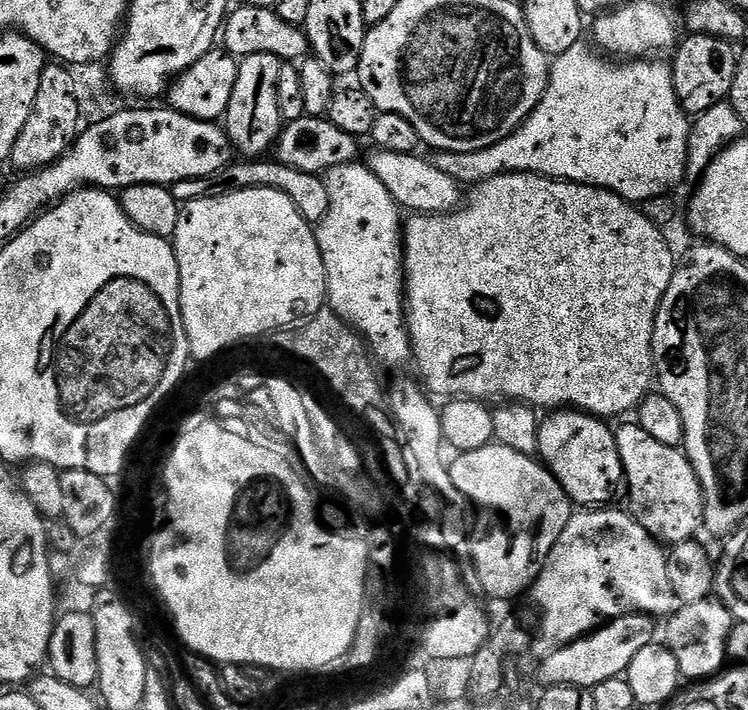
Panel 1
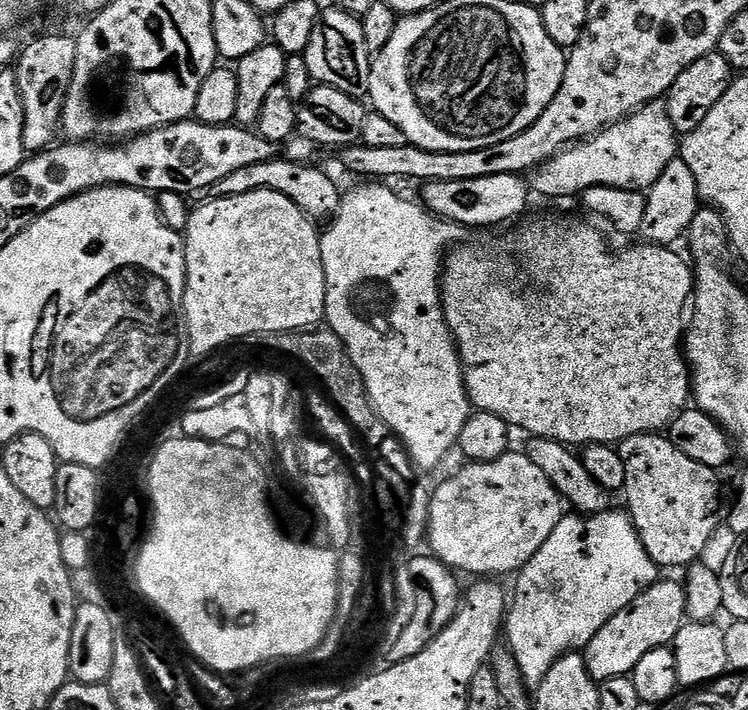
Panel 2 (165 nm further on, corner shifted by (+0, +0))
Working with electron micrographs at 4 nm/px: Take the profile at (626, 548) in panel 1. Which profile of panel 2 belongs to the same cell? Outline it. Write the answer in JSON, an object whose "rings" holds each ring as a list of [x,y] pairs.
{"rings":[[[627,511],[564,515],[558,526],[554,526],[554,534],[542,542],[542,550],[538,550],[538,554],[534,554],[515,577],[516,589],[510,592],[506,619],[502,624],[503,635],[508,635],[507,649],[517,660],[526,687],[529,690],[539,688],[542,678],[546,678],[556,660],[587,648],[594,634],[598,634],[618,610],[626,610],[638,594],[655,584],[661,576],[661,569],[650,558],[646,546],[642,546]]]}

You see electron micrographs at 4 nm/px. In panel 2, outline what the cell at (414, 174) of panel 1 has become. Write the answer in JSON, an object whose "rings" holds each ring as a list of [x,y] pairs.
{"rings":[[[494,174],[490,178],[466,178],[466,182],[427,181],[423,185],[422,203],[433,216],[441,221],[453,220],[468,228],[492,228],[507,220],[516,220],[528,208],[530,189],[523,175]]]}

